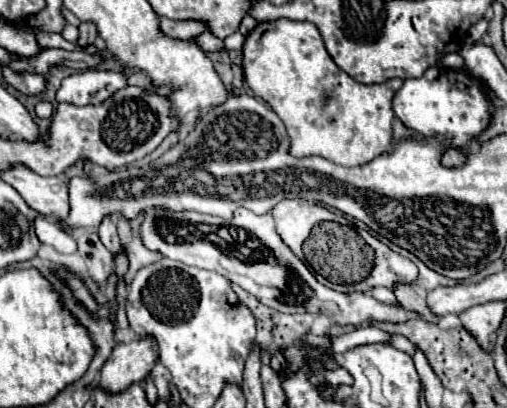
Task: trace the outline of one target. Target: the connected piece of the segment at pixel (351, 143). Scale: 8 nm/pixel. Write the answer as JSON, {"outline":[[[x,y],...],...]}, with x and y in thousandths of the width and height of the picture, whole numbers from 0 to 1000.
{"outline":[[[544,47],[509,56],[485,91],[481,105],[481,189],[505,238],[521,243],[540,277],[560,297],[564,321],[576,341],[572,375],[580,385],[631,380],[655,395],[690,395],[690,404],[718,404],[773,355],[773,238],[789,218],[793,194],[769,194],[757,203],[718,208],[698,199],[675,174],[647,135],[627,66],[611,51]]]}

